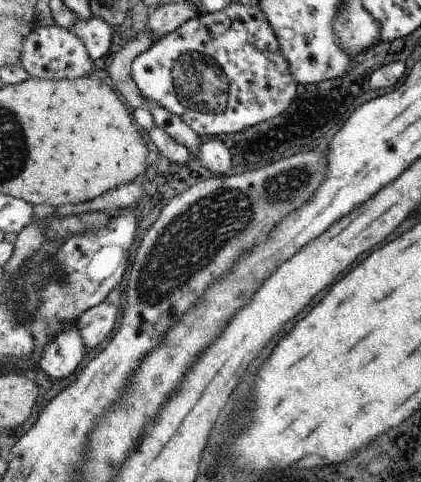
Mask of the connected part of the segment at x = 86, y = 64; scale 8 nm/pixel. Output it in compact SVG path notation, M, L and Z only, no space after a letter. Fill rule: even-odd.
M62 25L39 27L34 30L24 42L22 65L33 77L49 80L80 79L90 76L95 71L94 58L84 39L72 29Z

